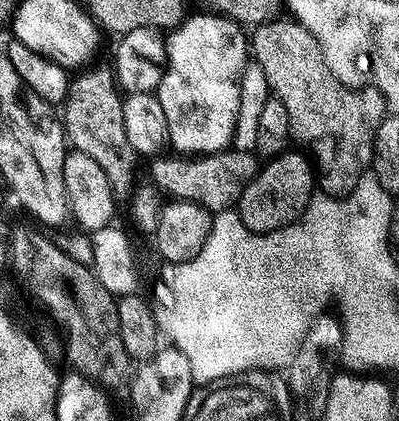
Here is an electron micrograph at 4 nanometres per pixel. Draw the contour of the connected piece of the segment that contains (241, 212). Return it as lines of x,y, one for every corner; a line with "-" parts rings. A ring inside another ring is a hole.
286,151
279,156
266,160
257,170
257,176
247,183
243,195
236,203
236,211
243,223
253,233
273,233
277,229
286,229
304,214
305,208
315,196
315,165
304,152

